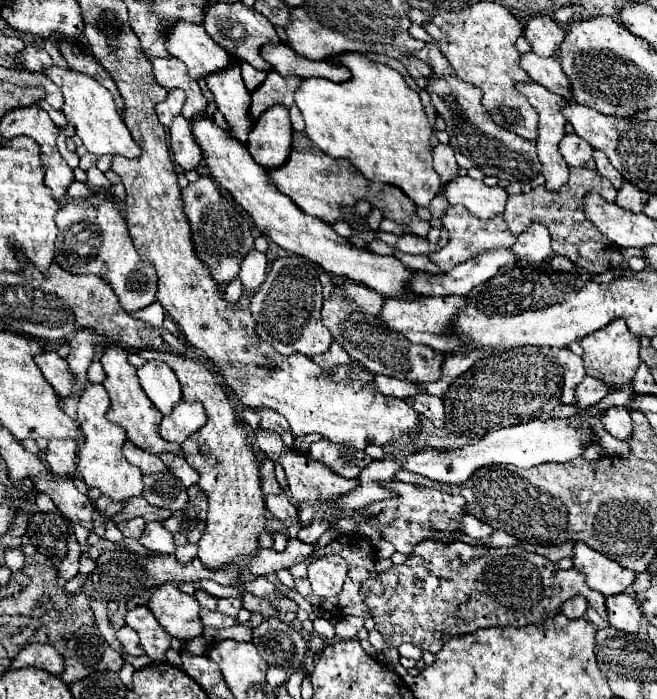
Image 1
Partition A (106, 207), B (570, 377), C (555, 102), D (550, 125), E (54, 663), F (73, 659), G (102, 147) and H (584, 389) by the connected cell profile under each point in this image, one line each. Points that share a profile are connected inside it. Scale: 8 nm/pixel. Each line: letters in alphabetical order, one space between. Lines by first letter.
A
B
C D
E
F
G
H

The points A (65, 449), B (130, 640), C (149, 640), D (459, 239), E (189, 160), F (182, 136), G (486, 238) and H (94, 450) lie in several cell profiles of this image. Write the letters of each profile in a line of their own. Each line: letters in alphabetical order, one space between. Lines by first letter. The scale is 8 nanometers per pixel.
A
B
C
D G
E F
H

